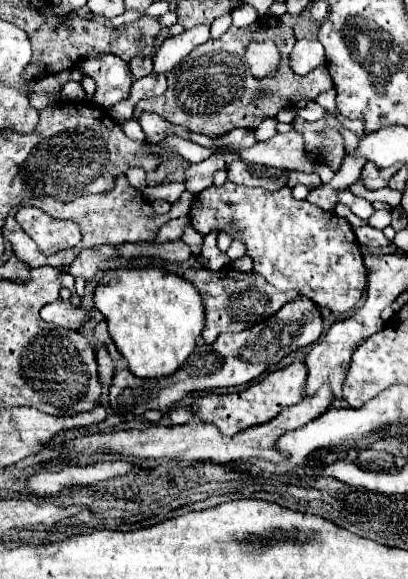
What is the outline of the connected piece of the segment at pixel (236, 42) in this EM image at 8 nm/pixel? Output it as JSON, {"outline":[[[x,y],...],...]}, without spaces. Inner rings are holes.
{"outline":[[[286,25],[280,26],[280,42],[275,44],[281,48],[281,62],[284,66],[278,70],[274,78],[268,78],[268,82],[260,82],[254,76],[250,76],[250,70],[244,60],[244,50],[250,42],[250,36],[244,28],[230,28],[222,38],[208,40],[202,46],[196,46],[184,58],[178,66],[174,66],[170,72],[166,72],[168,78],[168,90],[158,98],[146,98],[140,100],[134,108],[134,114],[142,112],[154,112],[168,120],[170,124],[184,126],[190,132],[196,134],[222,134],[234,128],[246,128],[256,130],[258,124],[266,116],[276,116],[284,106],[294,106],[300,98],[314,100],[320,92],[332,88],[330,74],[326,66],[320,66],[312,70],[306,76],[296,76],[289,64],[289,52],[296,43],[293,31]],[[262,90],[262,96],[258,96]]]}

